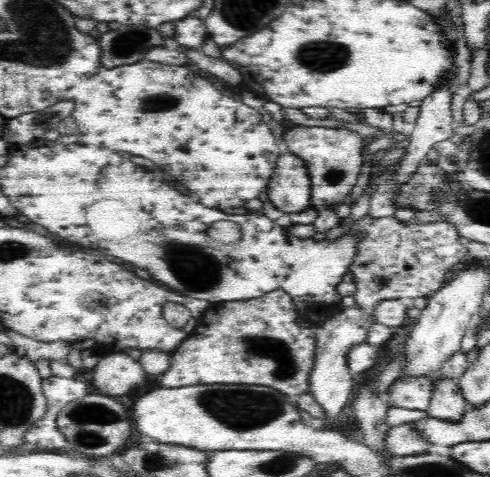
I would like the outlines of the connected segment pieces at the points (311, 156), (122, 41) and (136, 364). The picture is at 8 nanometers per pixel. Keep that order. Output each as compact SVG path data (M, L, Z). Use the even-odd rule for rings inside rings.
M298 126L284 136L290 152L304 159L311 177L312 206L318 209L318 219L314 220L315 232L328 232L341 222L332 206L336 203L347 202L347 197L358 182L360 170L363 167L362 151L364 138L358 132L347 128L320 127L306 128Z
M121 25L117 30L110 29L110 32L102 34L98 41L101 48L101 65L106 69L144 61L147 50L153 46L164 47L164 35L160 33L159 29L144 25Z
M104 352L100 353L100 360L93 368L91 381L99 392L122 396L148 376L140 361L126 352Z

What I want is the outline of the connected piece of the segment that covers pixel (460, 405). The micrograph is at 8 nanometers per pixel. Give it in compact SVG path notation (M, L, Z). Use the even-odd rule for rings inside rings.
M430 374L434 379L431 401L427 416L457 423L462 415L473 406L464 399L457 379Z

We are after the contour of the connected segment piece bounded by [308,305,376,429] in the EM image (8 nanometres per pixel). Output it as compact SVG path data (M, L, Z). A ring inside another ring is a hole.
M343 307L334 316L321 322L315 329L316 350L315 363L310 373L308 393L324 408L324 418L320 419L320 428L332 428L338 422L341 412L348 409L348 400L352 398L354 383L347 365L347 352L353 344L360 344L366 340L372 321L376 321L371 313L373 307L358 308Z

